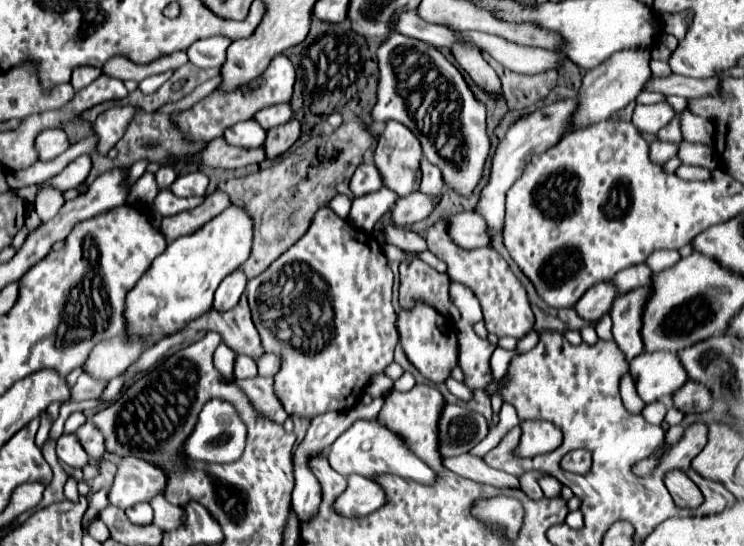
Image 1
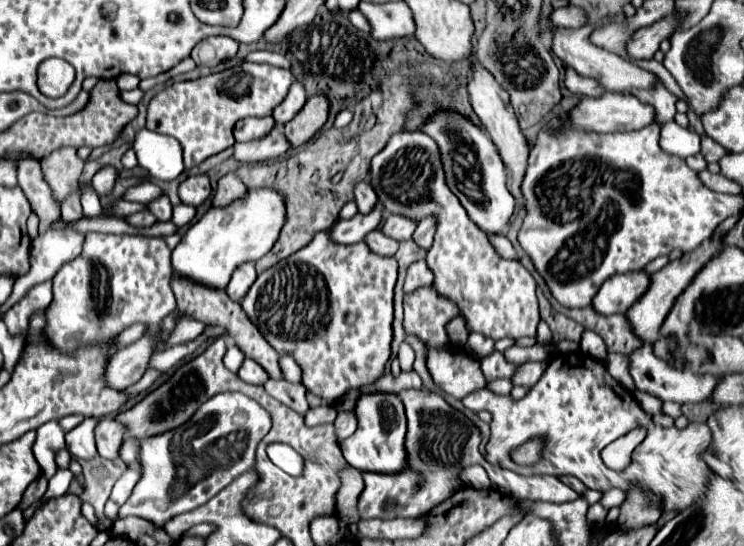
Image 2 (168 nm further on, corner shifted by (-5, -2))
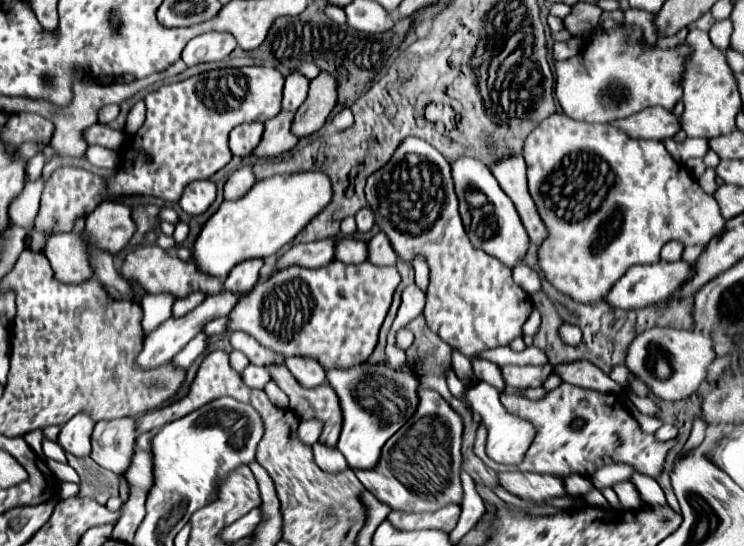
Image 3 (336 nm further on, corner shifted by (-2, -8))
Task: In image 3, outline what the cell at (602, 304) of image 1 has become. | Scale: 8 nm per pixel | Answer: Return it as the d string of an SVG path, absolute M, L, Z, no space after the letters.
M676 261L676 263L654 263L654 265L638 265L638 267L630 267L630 271L626 271L626 275L622 275L622 279L618 279L618 283L614 283L614 287L606 293L606 303L612 309L642 309L642 307L650 307L660 303L662 299L668 299L692 273L692 267L684 261Z

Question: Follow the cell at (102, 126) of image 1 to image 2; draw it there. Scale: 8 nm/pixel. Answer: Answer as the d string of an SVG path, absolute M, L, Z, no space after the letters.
M103 167L95 177L93 177L93 189L97 191L99 197L103 195L109 195L115 187L115 177L117 177L117 171L113 167Z

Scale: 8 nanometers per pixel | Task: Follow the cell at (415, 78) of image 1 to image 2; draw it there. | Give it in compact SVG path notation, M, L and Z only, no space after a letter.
M449 113L449 117L435 115L423 125L423 131L437 141L449 189L457 193L469 219L487 235L505 233L515 211L515 199L507 189L505 165L501 157L497 157L497 149L493 149L489 137L485 137L485 131L457 113Z

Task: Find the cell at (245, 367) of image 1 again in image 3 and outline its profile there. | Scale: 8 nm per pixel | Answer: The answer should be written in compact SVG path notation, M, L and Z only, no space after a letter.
M248 365L244 371L242 371L242 381L248 385L248 387L254 387L254 389L264 389L264 385L270 381L270 375L264 367L258 367L258 365Z

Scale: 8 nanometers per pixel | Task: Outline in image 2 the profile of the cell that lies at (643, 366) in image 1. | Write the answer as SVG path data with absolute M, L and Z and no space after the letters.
M649 343L643 345L641 349L635 349L629 355L629 375L633 377L637 389L653 393L661 401L675 401L675 403L681 403L681 405L683 403L707 401L721 381L721 377L717 377L717 375L697 375L697 373L691 373L691 371L679 371L679 369L673 369L671 365L665 365L665 361L661 361L659 357L653 357Z

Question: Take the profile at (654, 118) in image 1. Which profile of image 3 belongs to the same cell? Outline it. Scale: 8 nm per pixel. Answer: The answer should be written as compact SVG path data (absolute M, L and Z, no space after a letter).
M622 27L600 31L600 37L586 43L578 55L556 61L556 99L568 117L588 123L608 123L646 107L664 107L672 111L682 97L682 87L676 81L682 75L682 63L688 51L686 45L672 51L658 47L642 49L640 43L624 47Z

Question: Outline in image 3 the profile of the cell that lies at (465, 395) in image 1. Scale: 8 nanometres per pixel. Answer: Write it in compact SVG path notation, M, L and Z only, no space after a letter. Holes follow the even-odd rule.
M560 383L560 387L548 391L538 401L522 399L518 395L500 395L500 399L506 411L526 421L540 421L540 426L536 429L536 435L530 449L526 451L524 461L514 467L506 467L494 463L484 455L486 429L480 425L476 433L474 453L494 471L530 471L540 475L557 475L564 479L568 475L592 477L598 467L612 463L626 463L632 465L636 473L658 479L670 449L674 449L678 443L676 439L658 441L654 435L644 433L624 404L618 403L612 393L602 393L596 389L584 389L570 383ZM574 419L582 419L584 425L580 429L574 429L572 427Z

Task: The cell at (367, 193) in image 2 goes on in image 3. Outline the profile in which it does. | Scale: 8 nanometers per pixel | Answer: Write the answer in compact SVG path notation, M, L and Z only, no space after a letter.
M364 207L362 211L358 211L356 223L358 223L358 231L360 231L360 233L366 233L366 231L372 229L372 225L374 225L374 215L372 215L370 207Z

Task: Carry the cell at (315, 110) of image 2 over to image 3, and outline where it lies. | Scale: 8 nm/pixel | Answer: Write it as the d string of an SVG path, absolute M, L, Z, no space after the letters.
M320 73L310 81L306 103L296 111L292 131L296 137L308 137L316 133L328 119L336 105L336 81L328 73Z

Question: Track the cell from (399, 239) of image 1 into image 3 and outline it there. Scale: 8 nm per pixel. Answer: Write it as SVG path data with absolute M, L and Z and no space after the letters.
M342 237L336 247L336 259L344 263L364 263L366 261L366 241Z

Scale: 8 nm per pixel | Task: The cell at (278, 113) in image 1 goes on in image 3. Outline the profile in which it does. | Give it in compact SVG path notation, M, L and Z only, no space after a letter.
M292 73L286 77L284 83L284 99L282 99L282 109L286 111L298 111L298 107L304 103L308 93L308 79L300 73Z

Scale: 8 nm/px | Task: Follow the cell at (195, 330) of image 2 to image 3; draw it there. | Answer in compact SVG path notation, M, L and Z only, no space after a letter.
M218 317L218 319L214 319L214 321L210 321L204 329L202 329L202 333L204 335L216 335L216 333L222 333L224 331L224 327L226 327L226 317Z

